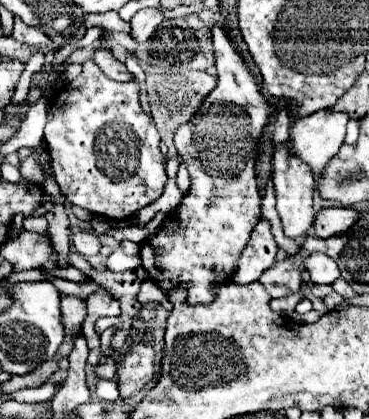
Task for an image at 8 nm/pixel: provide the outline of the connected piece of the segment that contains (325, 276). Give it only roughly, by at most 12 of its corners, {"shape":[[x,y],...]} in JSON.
{"shape":[[314,253],[306,265],[310,281],[332,285],[338,265],[324,253]]}

